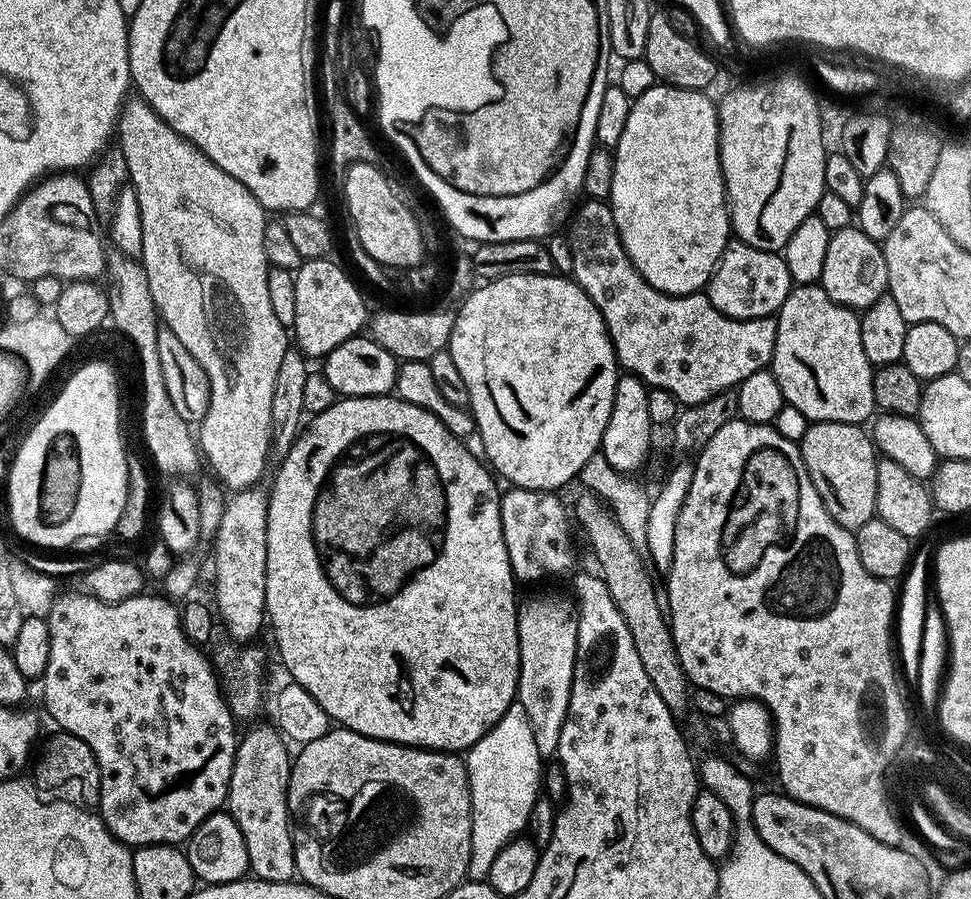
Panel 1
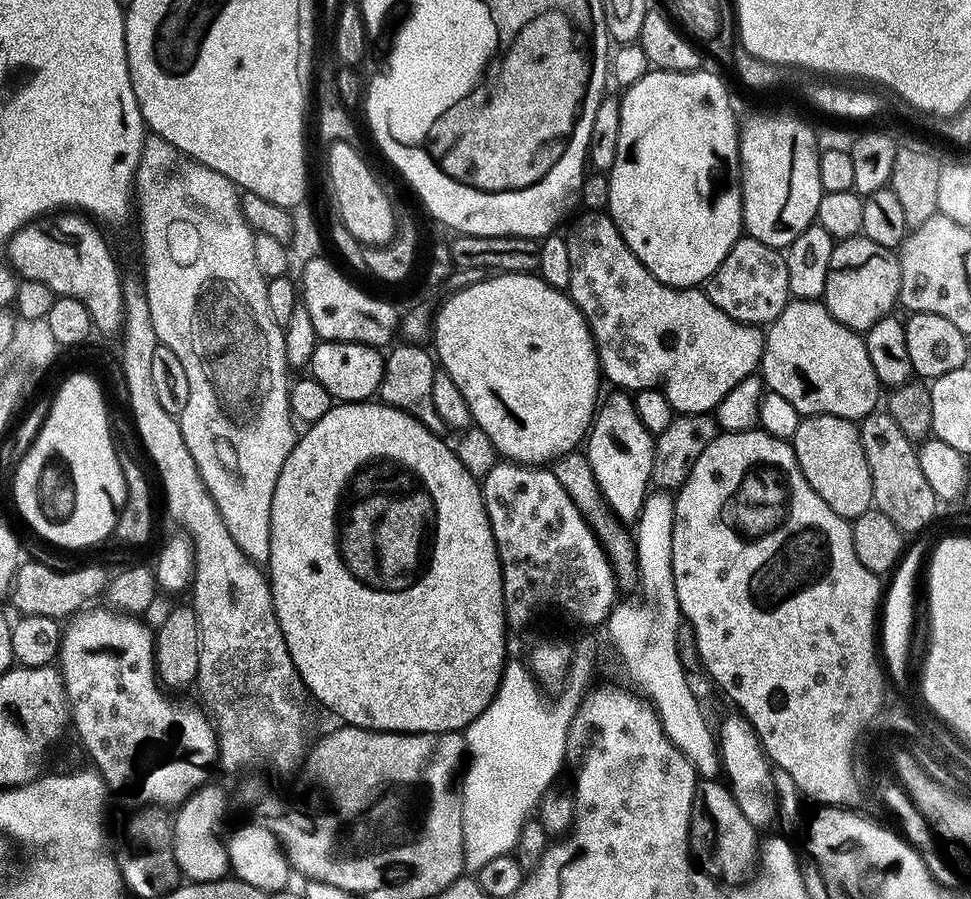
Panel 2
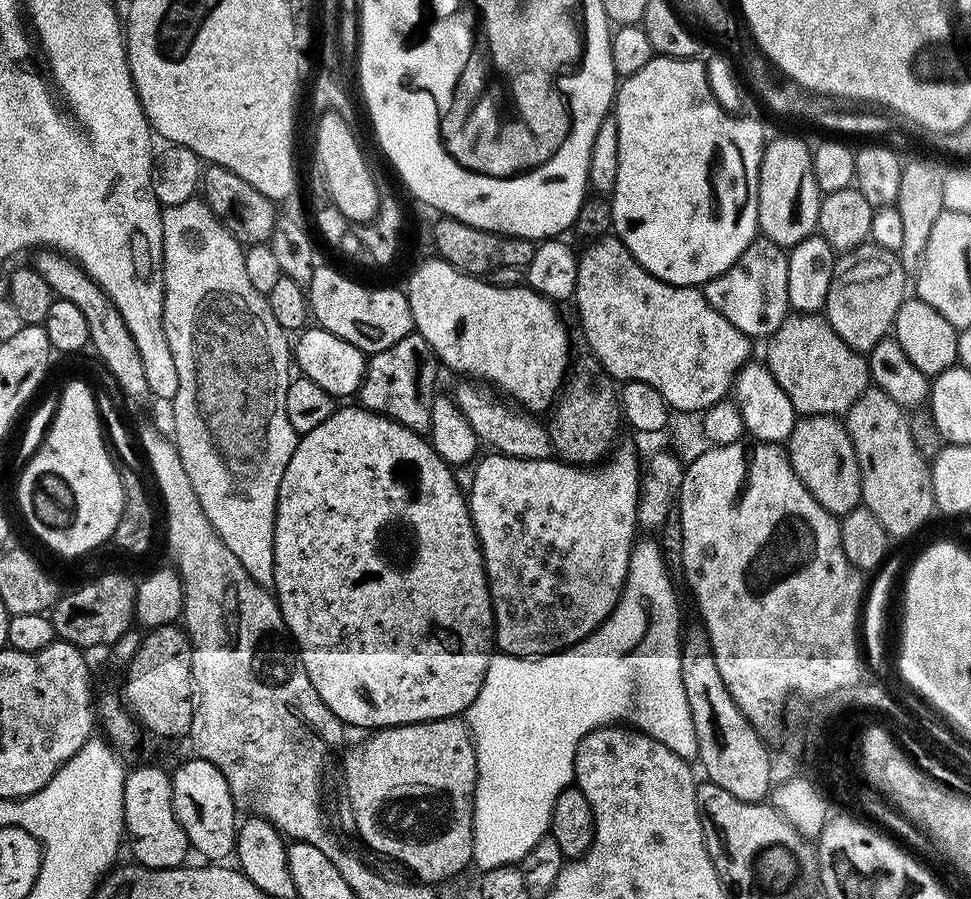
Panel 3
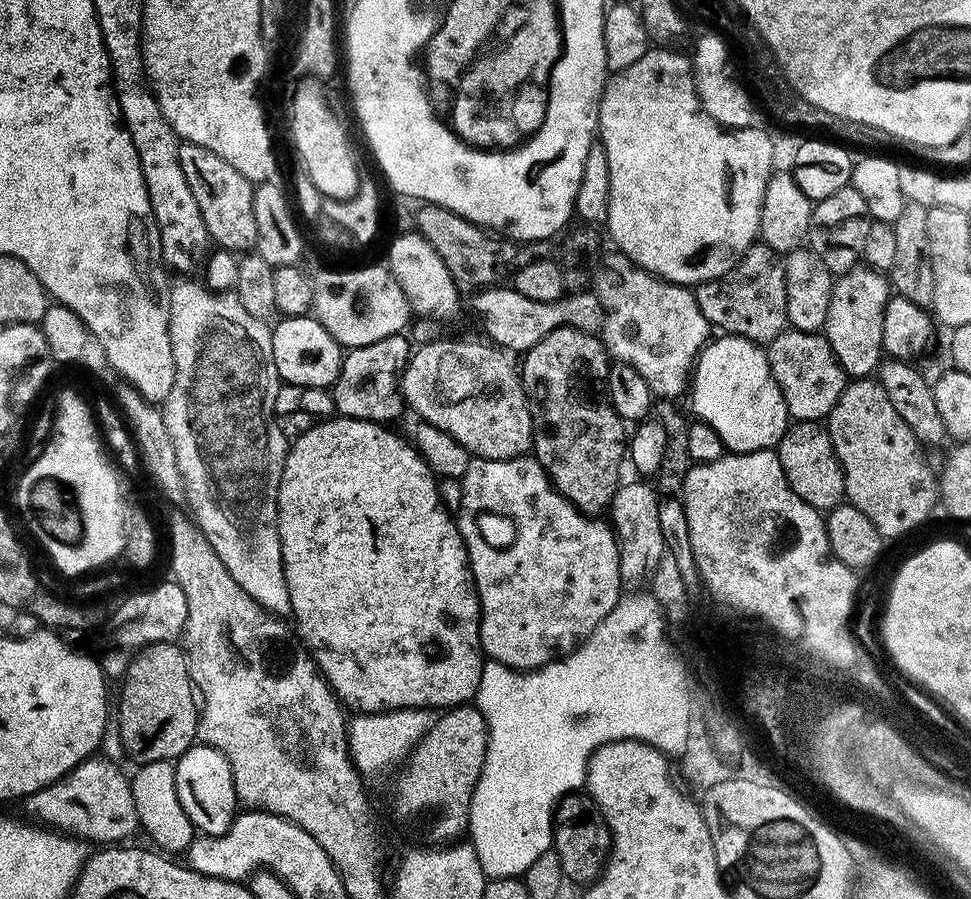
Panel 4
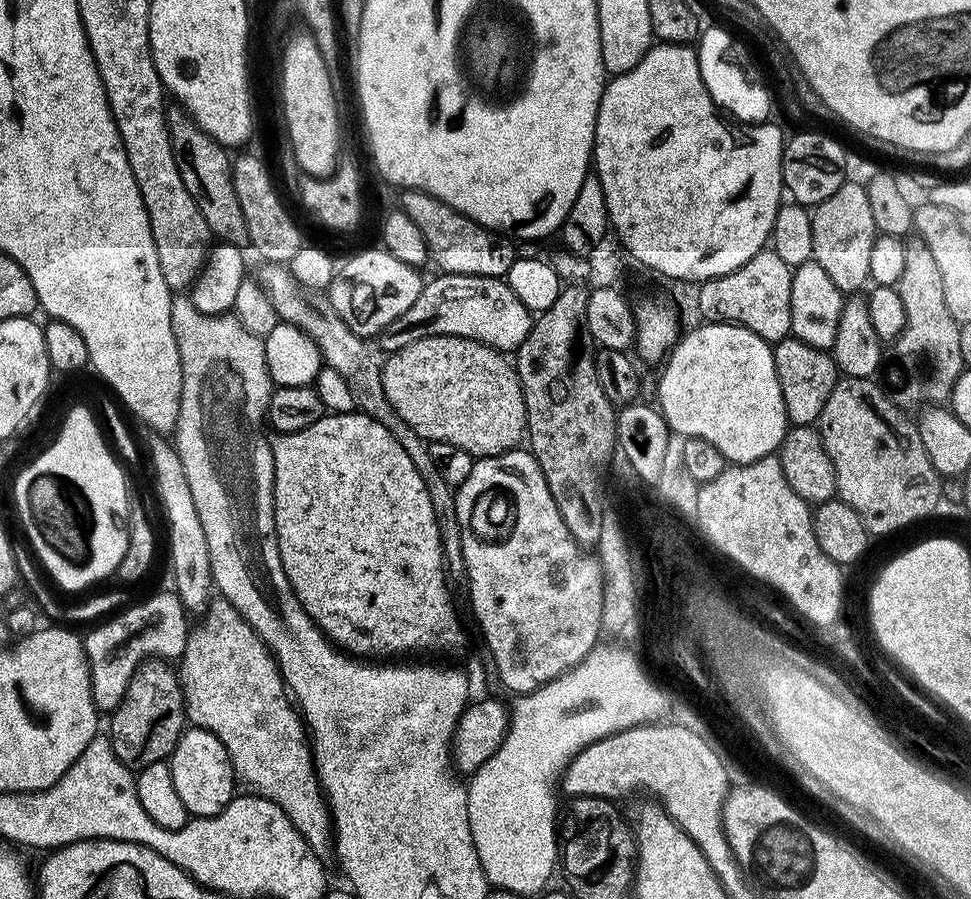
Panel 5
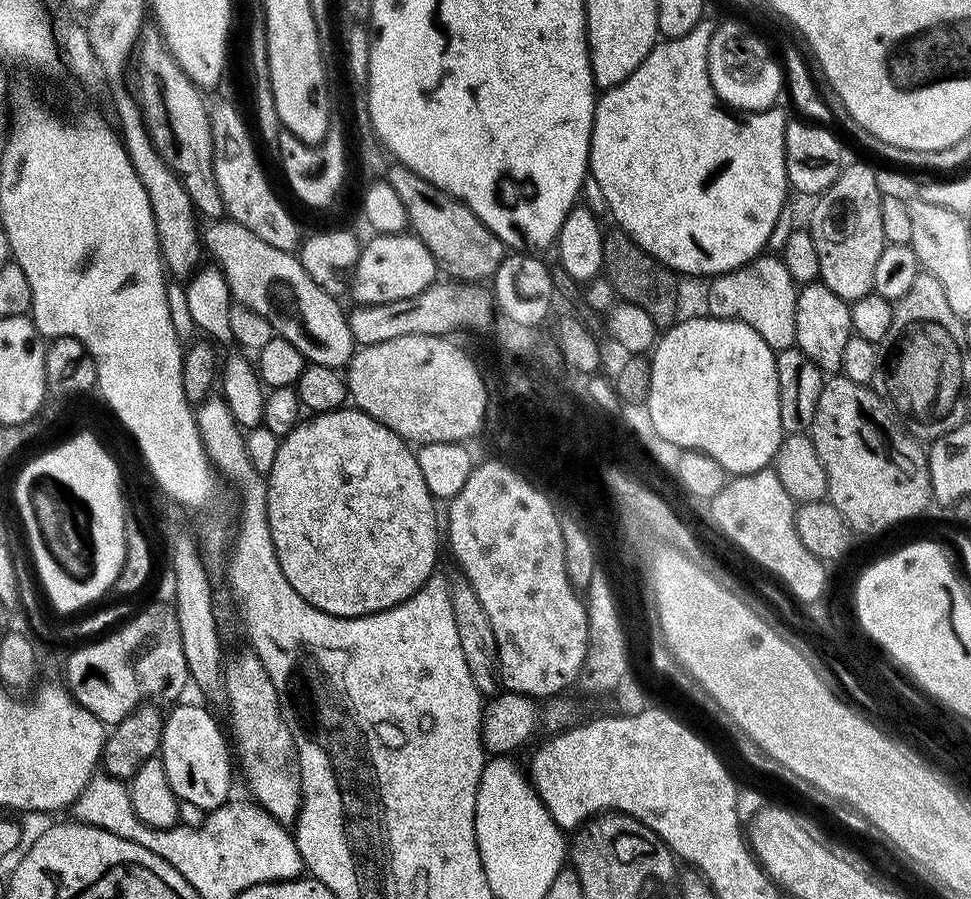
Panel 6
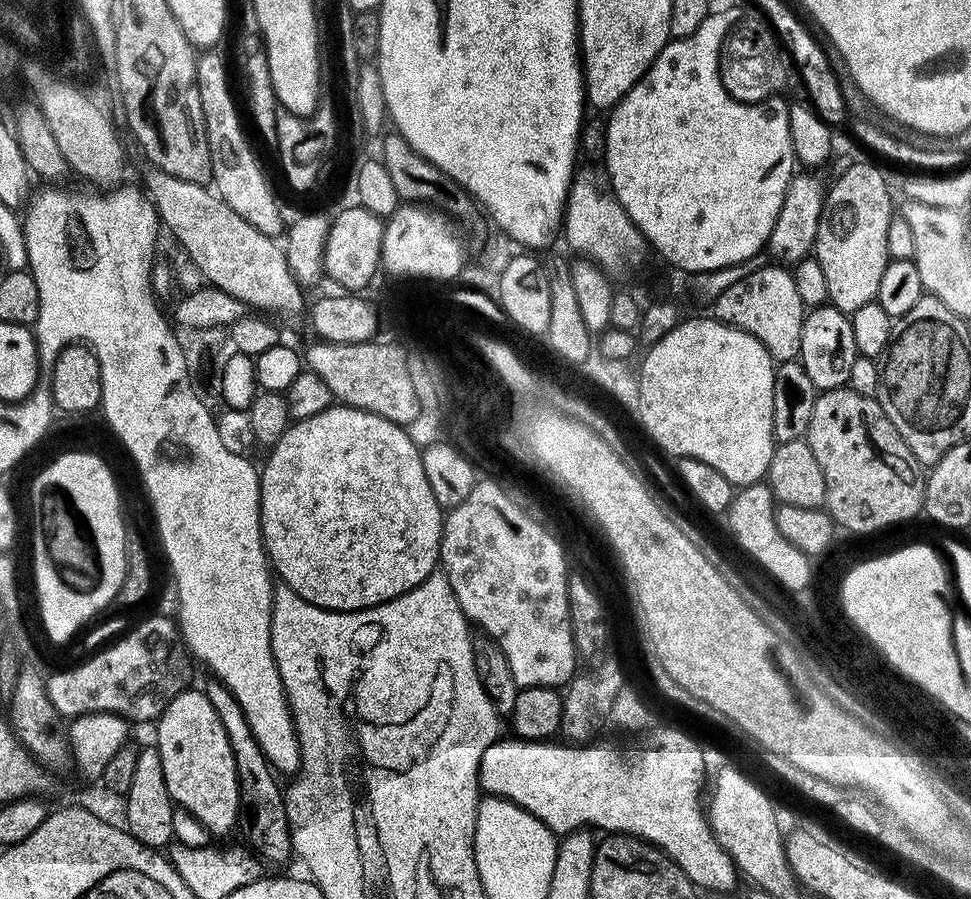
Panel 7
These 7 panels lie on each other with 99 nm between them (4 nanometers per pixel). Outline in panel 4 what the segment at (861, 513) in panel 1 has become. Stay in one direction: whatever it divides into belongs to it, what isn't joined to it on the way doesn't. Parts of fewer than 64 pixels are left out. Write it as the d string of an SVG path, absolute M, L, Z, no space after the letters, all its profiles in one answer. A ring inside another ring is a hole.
M798 420L789 423L784 437L776 445L775 454L782 462L786 482L810 506L827 510L845 503L844 471L838 454L830 440L830 434L823 423L815 420Z

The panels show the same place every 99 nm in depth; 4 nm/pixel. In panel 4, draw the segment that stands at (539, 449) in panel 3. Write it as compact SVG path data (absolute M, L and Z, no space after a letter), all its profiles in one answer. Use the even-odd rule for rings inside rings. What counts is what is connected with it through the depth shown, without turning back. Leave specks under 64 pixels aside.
M436 338L419 345L401 376L401 392L409 409L413 409L421 421L445 430L469 455L483 460L514 460L527 455L533 447L532 404L515 363L513 366L509 360L511 357L503 349L486 344Z

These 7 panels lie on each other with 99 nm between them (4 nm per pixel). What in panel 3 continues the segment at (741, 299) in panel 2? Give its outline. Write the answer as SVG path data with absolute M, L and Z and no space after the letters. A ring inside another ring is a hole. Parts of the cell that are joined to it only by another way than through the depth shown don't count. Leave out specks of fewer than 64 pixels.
M763 234L742 250L740 257L722 274L710 278L702 285L706 302L730 322L730 326L738 326L742 334L753 338L772 336L782 326L782 322L790 315L788 295L786 294L786 266L788 253L774 241L766 239Z

